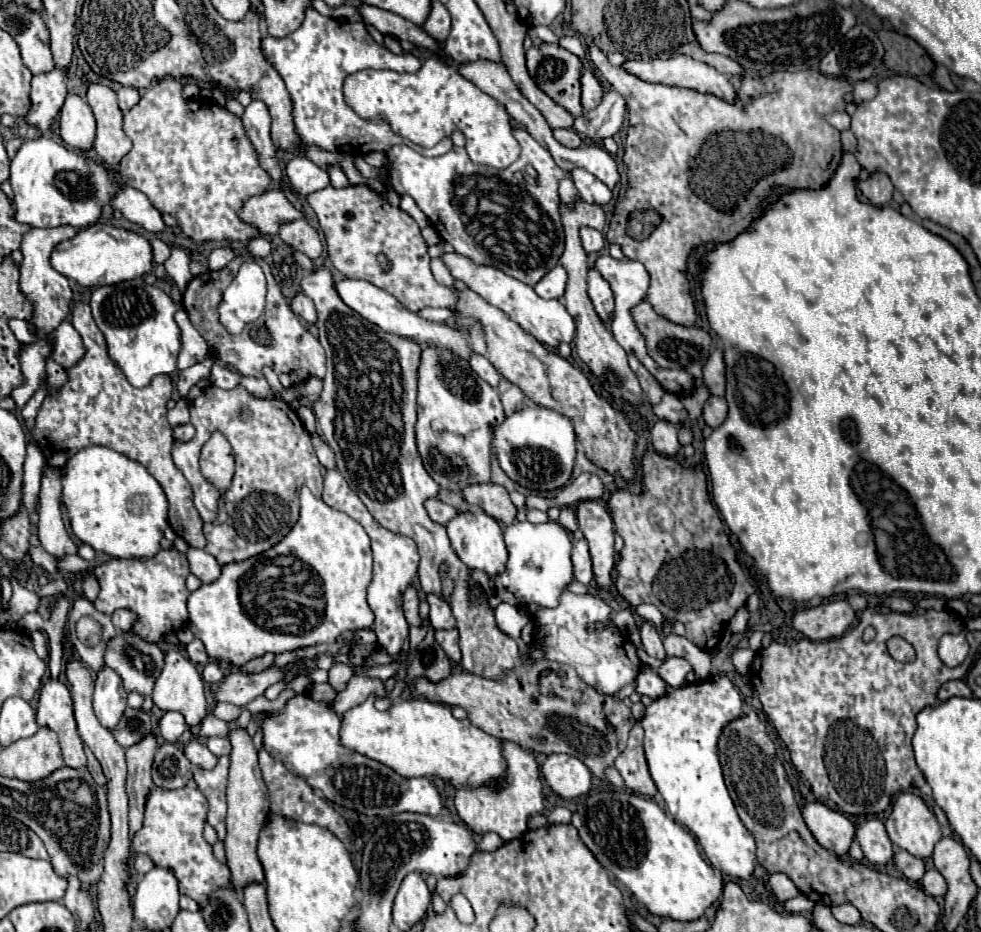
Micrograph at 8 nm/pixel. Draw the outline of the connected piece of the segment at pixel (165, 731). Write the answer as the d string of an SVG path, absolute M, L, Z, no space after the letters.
M167 712L161 718L161 722L159 722L159 730L161 730L161 734L163 734L163 738L167 742L177 742L179 736L187 730L183 714L179 714L179 712Z

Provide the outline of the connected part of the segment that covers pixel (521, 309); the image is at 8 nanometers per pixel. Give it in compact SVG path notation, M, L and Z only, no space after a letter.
M443 254L443 262L455 278L463 280L489 304L503 310L513 322L517 322L525 332L535 336L541 344L557 348L561 342L571 342L575 338L575 320L559 300L543 300L531 286L503 274L501 270L495 270L493 266L475 266L469 258L463 258L461 254Z

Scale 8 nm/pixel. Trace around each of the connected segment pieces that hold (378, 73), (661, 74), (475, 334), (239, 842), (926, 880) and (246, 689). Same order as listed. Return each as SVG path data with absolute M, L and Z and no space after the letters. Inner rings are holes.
M435 56L427 58L413 74L393 70L359 70L349 74L343 82L343 96L361 118L385 120L391 132L423 148L431 148L451 136L453 130L461 130L467 138L467 154L475 164L503 170L519 158L521 148L513 136L511 116L505 106L483 94L477 86L471 86L465 78L459 78L455 66L447 66Z
M673 56L673 58L657 58L657 60L627 60L623 64L625 70L631 70L631 74L635 74L637 78L643 78L645 82L661 82L661 84L667 84L667 86L679 86L679 88L691 88L691 90L697 90L697 92L703 92L703 94L713 94L721 100L727 98L727 102L737 102L737 88L731 84L731 80L721 74L719 70L715 70L713 66L705 64L705 62L699 62L699 60L693 60L691 56Z
M477 323L473 327L471 327L469 329L469 331L470 331L469 332L469 335L470 335L469 340L471 342L473 350L476 351L476 353L479 353L479 354L486 356L487 355L487 348L486 348L486 343L484 340L482 325L480 323ZM475 342L476 342L476 346L478 346L477 350L475 350L475 348L474 348Z
M235 728L227 734L231 742L231 766L229 766L229 782L227 782L227 838L225 838L225 852L227 852L227 866L231 870L231 882L237 890L251 882L263 882L263 868L257 858L257 840L259 832L267 822L269 814L269 794L263 786L261 770L257 764L257 750L251 742L251 736L245 728Z
M933 868L927 870L927 874L921 880L921 886L923 886L923 890L927 894L931 894L935 898L943 898L947 894L947 882L945 882L945 878L937 870L933 870Z
M271 668L271 670L259 672L259 674L231 672L215 688L215 700L245 706L253 698L261 696L271 684L283 680L283 674L285 674L285 670L279 670L279 668Z

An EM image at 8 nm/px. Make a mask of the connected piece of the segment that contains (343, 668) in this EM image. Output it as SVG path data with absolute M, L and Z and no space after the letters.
M335 664L329 670L329 684L335 692L343 692L347 688L349 678L353 676L353 668L347 664Z

